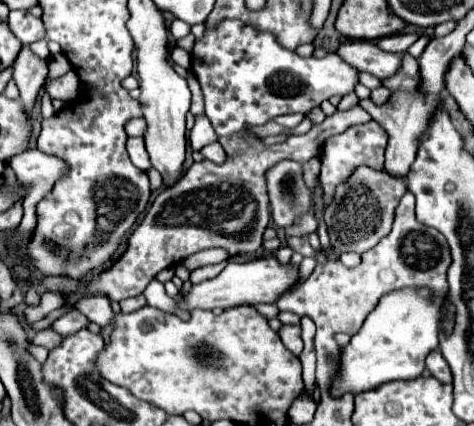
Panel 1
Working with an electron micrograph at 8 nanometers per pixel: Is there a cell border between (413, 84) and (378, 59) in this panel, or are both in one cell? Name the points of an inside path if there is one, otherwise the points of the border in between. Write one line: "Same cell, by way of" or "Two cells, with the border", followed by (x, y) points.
Two cells, with the border (382, 81), (386, 79), (391, 79), (391, 76), (394, 76), (395, 74), (399, 73), (399, 70), (402, 68), (403, 56), (407, 53)

